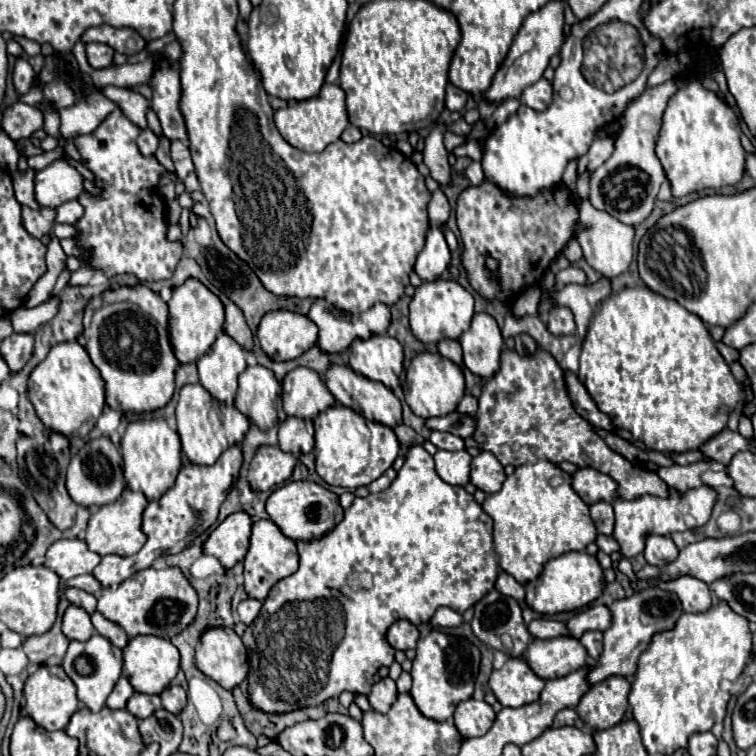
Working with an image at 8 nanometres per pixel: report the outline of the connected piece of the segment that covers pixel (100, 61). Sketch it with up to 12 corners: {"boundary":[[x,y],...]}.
{"boundary":[[85,44],[93,68],[107,68],[115,50],[107,44]]}

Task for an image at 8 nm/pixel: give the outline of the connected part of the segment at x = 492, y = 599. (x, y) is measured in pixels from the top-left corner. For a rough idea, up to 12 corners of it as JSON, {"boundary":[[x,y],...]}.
{"boundary":[[497,590],[475,604],[471,630],[491,650],[523,656],[531,636],[517,600]]}

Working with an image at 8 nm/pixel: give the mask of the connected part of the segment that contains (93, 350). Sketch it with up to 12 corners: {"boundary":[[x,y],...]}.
{"boundary":[[147,286],[93,314],[85,350],[107,406],[163,408],[179,362]]}

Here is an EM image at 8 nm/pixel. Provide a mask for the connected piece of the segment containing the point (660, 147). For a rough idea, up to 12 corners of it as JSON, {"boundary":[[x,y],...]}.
{"boundary":[[691,80],[657,158],[675,198],[745,174],[733,110]]}

